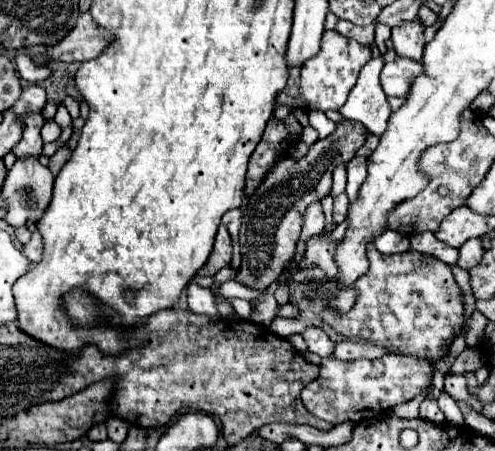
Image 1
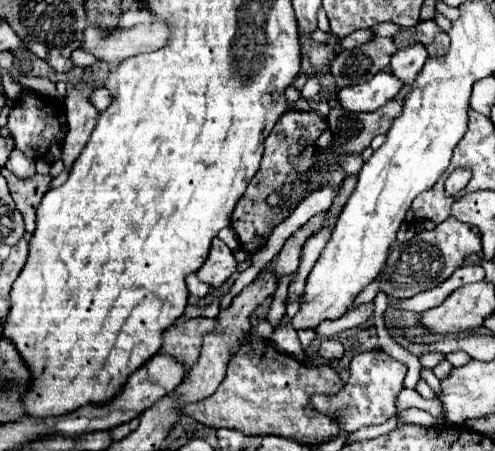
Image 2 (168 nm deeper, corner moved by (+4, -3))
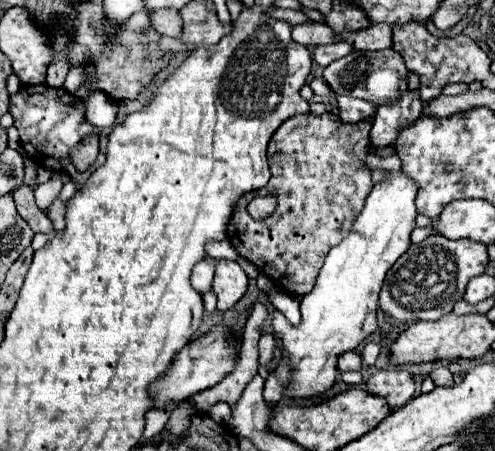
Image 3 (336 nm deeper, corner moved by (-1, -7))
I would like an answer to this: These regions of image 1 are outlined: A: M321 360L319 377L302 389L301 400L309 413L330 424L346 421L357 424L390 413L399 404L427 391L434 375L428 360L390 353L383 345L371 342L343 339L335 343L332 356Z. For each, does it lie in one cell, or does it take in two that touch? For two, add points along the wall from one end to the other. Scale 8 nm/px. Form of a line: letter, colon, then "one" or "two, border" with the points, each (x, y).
A: two, border (388, 353), (371, 359), (366, 357), (340, 359), (332, 356)

